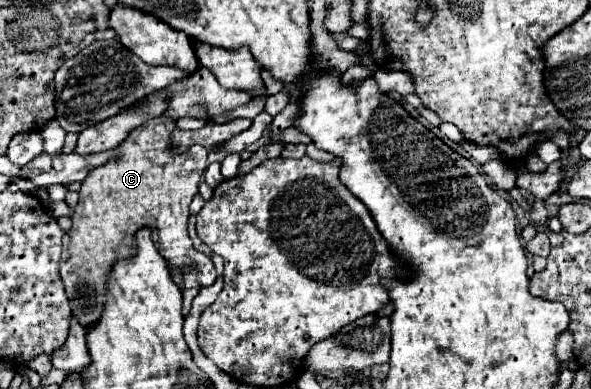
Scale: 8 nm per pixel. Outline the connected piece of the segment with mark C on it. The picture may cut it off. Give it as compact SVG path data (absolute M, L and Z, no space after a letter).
M151 120L135 128L119 146L121 158L93 170L79 190L79 204L71 216L73 228L63 236L61 280L71 302L71 312L83 328L95 326L101 320L107 274L117 260L137 254L135 232L141 228L157 230L159 252L171 270L193 266L199 272L199 286L211 286L217 280L211 258L193 248L187 232L189 204L207 168L207 150L191 146L185 154L173 154L169 142L173 130L175 122L167 120Z

